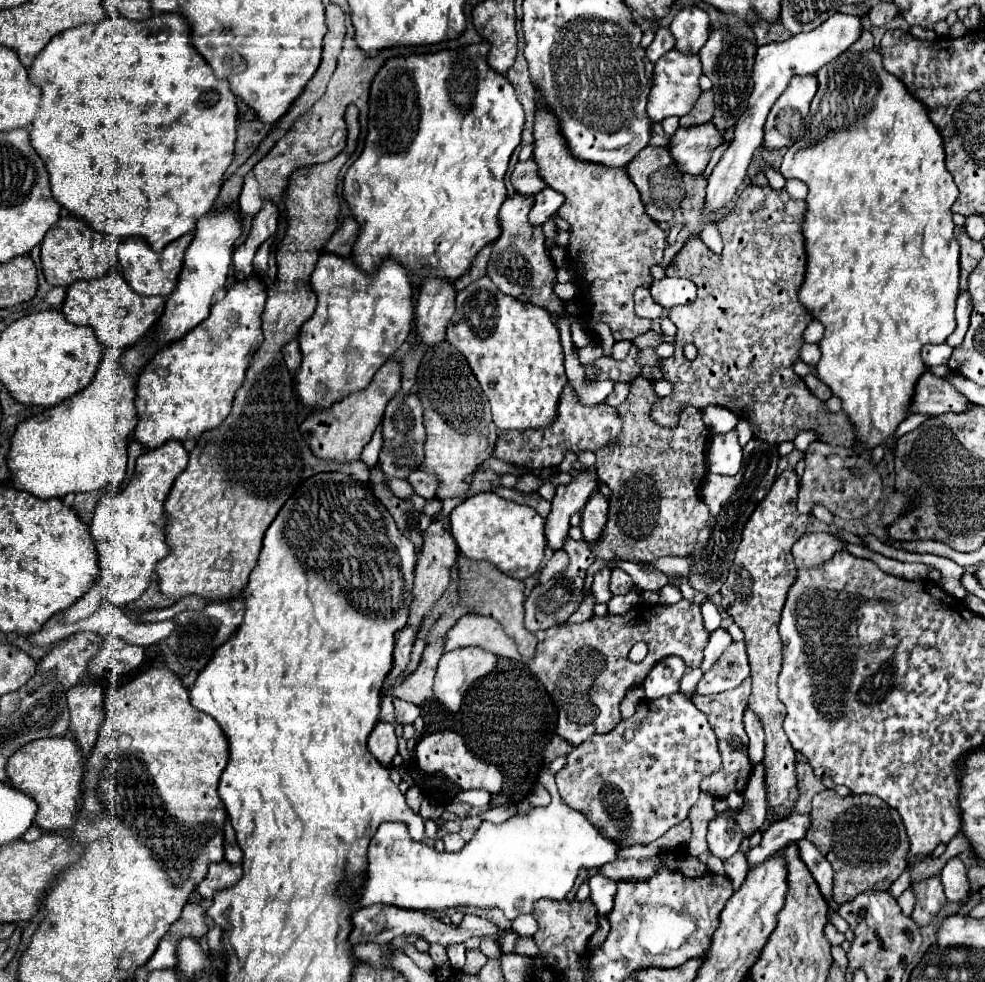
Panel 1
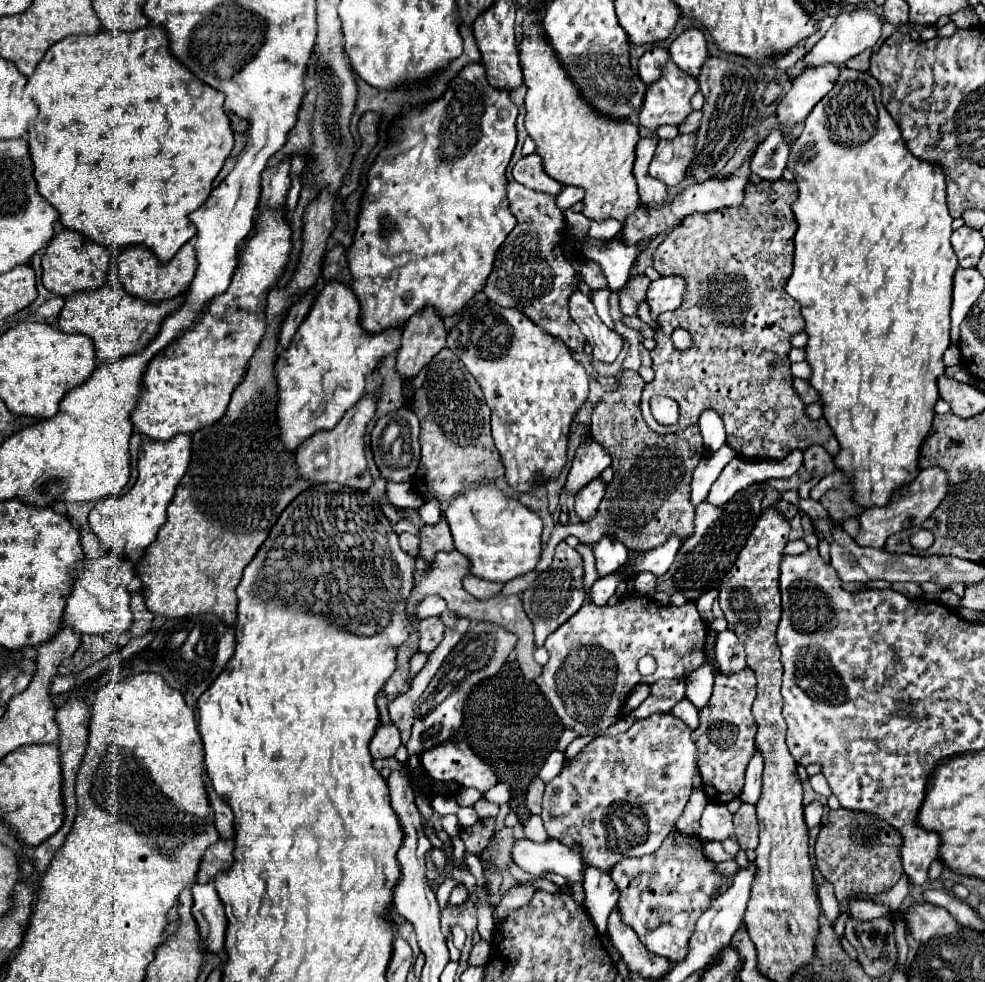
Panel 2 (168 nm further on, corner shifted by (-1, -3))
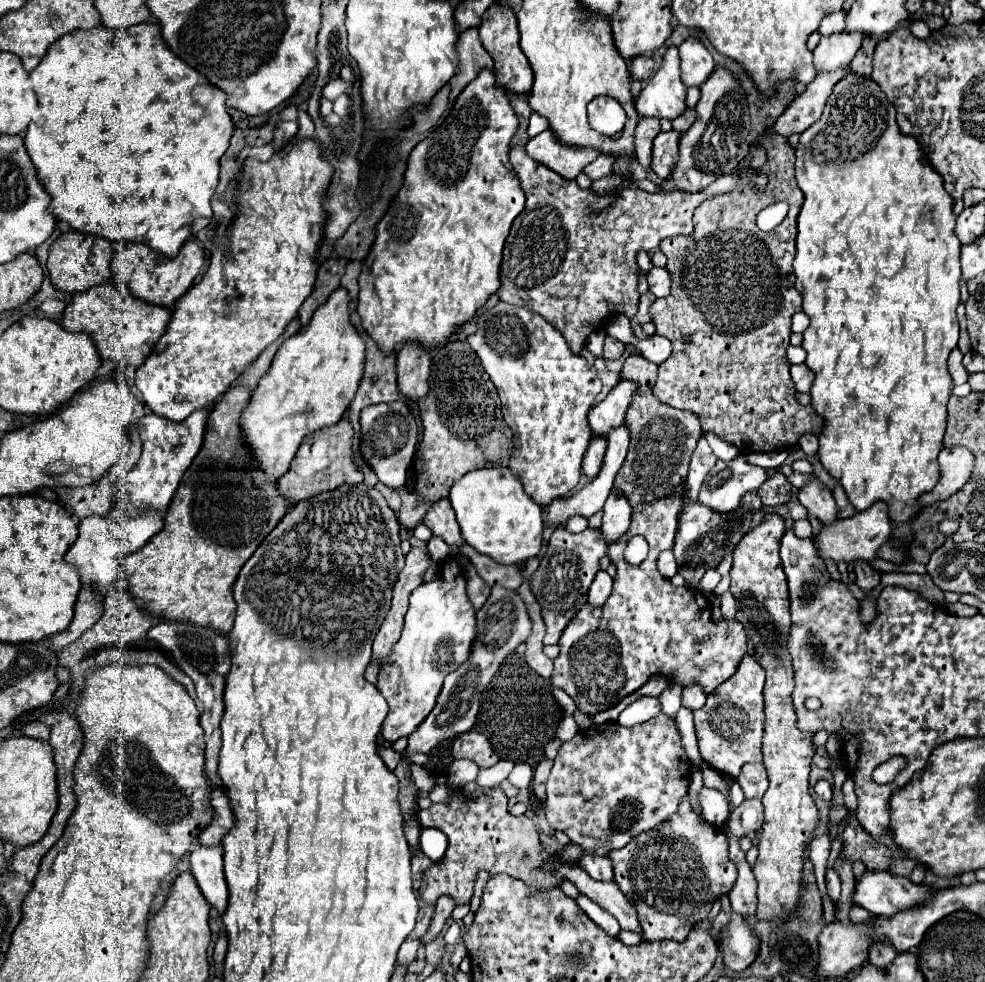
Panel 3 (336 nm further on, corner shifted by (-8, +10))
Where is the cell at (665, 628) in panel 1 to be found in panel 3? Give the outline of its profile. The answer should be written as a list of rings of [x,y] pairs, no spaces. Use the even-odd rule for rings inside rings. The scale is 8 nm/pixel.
[[[682,486],[678,488],[674,496],[670,496],[670,500],[654,500],[654,504],[642,504],[642,508],[632,510],[632,522],[630,522],[626,536],[622,536],[618,544],[608,544],[608,556],[610,560],[614,560],[616,570],[618,570],[610,598],[606,600],[602,608],[594,608],[586,604],[574,616],[574,620],[566,626],[566,632],[562,634],[558,642],[560,656],[554,660],[554,674],[550,680],[554,686],[562,688],[576,702],[578,710],[582,710],[588,716],[594,716],[610,708],[624,696],[636,692],[652,676],[664,676],[670,684],[680,684],[680,686],[700,684],[700,688],[706,694],[710,694],[714,692],[714,688],[718,688],[722,682],[726,682],[736,672],[738,660],[742,660],[742,656],[746,654],[746,630],[736,618],[730,618],[728,626],[714,624],[712,606],[708,598],[704,598],[704,594],[700,594],[694,588],[672,586],[672,582],[660,576],[656,568],[658,554],[662,550],[672,548],[674,544],[674,536],[678,528],[678,514],[684,504],[684,492],[686,488]],[[636,534],[646,538],[650,550],[648,550],[648,558],[642,564],[632,566],[624,560],[622,552],[626,548],[626,542]]]

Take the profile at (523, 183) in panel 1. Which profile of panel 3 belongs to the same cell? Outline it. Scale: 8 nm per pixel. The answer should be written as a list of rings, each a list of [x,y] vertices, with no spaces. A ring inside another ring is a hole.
[[[550,128],[530,138],[526,150],[536,162],[548,166],[568,180],[574,180],[582,168],[586,168],[586,164],[598,158],[598,154],[590,152],[588,148],[570,148],[570,144],[558,144]]]

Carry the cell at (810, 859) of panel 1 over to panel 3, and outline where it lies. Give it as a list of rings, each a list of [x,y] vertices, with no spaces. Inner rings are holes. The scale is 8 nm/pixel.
[[[834,870],[826,872],[826,892],[834,902],[840,898],[840,876]]]

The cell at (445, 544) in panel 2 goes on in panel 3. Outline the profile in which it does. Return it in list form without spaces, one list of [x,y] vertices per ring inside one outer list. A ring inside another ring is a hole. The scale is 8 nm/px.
[[[442,498],[428,508],[428,512],[424,516],[424,524],[432,530],[434,536],[442,538],[452,550],[456,550],[464,544],[460,526],[456,522],[456,516],[454,516],[454,510],[452,510],[448,498]]]

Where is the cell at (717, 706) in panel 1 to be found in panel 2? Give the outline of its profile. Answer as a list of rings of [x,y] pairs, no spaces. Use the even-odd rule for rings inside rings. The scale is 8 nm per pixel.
[[[745,669],[733,677],[715,677],[713,695],[709,703],[699,709],[699,727],[695,729],[695,739],[703,751],[699,759],[699,773],[703,779],[703,791],[711,803],[729,803],[739,797],[743,789],[745,767],[755,751],[755,719],[751,715],[751,705],[755,699],[755,675]]]

